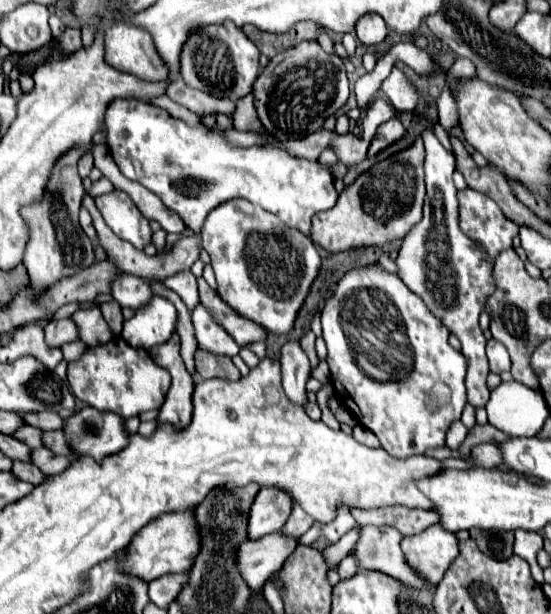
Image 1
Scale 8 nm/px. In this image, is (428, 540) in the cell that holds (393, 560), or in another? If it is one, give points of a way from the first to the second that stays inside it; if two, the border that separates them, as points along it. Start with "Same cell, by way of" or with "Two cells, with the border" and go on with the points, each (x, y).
Two cells, with the border (403, 536), (400, 546), (404, 558), (416, 572), (419, 572), (421, 577), (424, 577), (424, 580), (427, 580), (430, 588)

